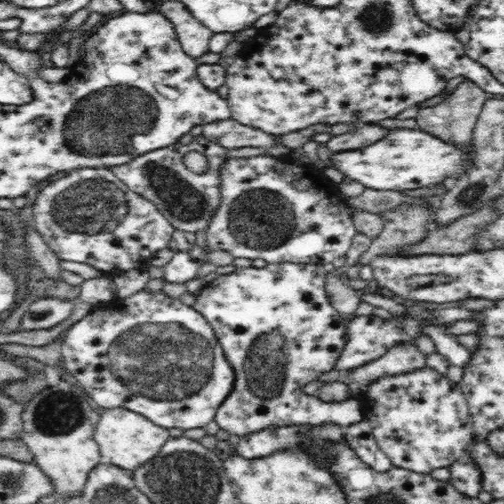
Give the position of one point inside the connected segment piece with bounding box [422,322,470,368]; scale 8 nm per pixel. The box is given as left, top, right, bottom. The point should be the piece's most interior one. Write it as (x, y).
(446, 344)

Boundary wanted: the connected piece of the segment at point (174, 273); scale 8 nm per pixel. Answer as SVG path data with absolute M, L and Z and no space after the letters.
M197 247L191 252L175 251L175 256L169 264L162 267L163 278L168 282L179 282L180 284L197 277L198 268L205 264L208 257L206 251Z

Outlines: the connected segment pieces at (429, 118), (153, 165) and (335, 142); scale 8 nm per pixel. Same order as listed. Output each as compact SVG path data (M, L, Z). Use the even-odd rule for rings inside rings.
M464 79L440 104L432 108L420 108L416 117L418 124L415 128L420 128L447 144L468 148L471 145L478 116L486 101L486 91L470 79Z
M200 135L196 136L190 144L172 144L121 164L120 168L110 168L110 170L128 186L130 191L140 194L146 200L151 200L168 222L172 223L175 230L195 233L208 228L208 222L212 220L214 212L222 202L221 172L224 162L228 160L228 149ZM193 151L200 152L208 158L209 168L204 175L194 174L186 169L183 163L184 156Z
M372 123L361 124L354 132L333 136L329 142L326 142L325 146L328 146L330 152L360 150L360 148L366 148L368 144L374 144L376 140L382 140L386 132L390 132L390 130Z

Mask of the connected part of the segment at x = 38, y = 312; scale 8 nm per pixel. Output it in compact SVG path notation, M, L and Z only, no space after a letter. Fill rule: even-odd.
M56 297L40 298L22 314L24 330L52 328L66 320L72 312L74 300L59 300Z

